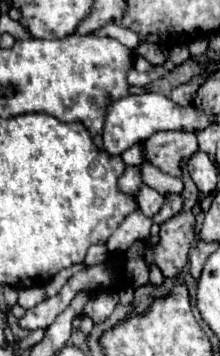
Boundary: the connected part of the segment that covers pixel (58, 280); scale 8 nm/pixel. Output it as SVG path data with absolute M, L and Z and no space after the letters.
M76 264L76 266L72 266L72 268L66 268L66 270L60 270L46 286L44 286L44 290L46 290L46 298L50 298L50 296L56 296L60 290L62 290L62 286L68 282L68 278L74 274L74 272L78 272L78 270L82 270L84 266L82 264Z

